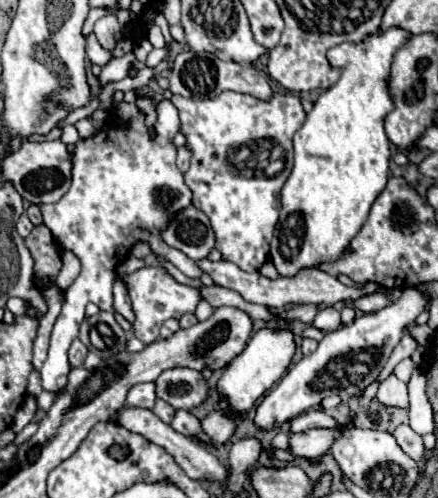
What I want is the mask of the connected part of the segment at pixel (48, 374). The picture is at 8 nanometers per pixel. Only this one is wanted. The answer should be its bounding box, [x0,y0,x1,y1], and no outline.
[39,92,203,392]

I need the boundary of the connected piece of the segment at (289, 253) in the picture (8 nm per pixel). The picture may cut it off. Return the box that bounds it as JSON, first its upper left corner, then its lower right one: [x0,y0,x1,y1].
[271,28,411,276]

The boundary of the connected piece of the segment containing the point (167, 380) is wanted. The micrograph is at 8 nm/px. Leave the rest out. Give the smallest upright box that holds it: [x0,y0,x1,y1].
[155,368,207,410]

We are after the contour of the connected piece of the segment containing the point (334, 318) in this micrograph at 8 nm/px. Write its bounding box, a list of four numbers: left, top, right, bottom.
[313,308,341,332]

